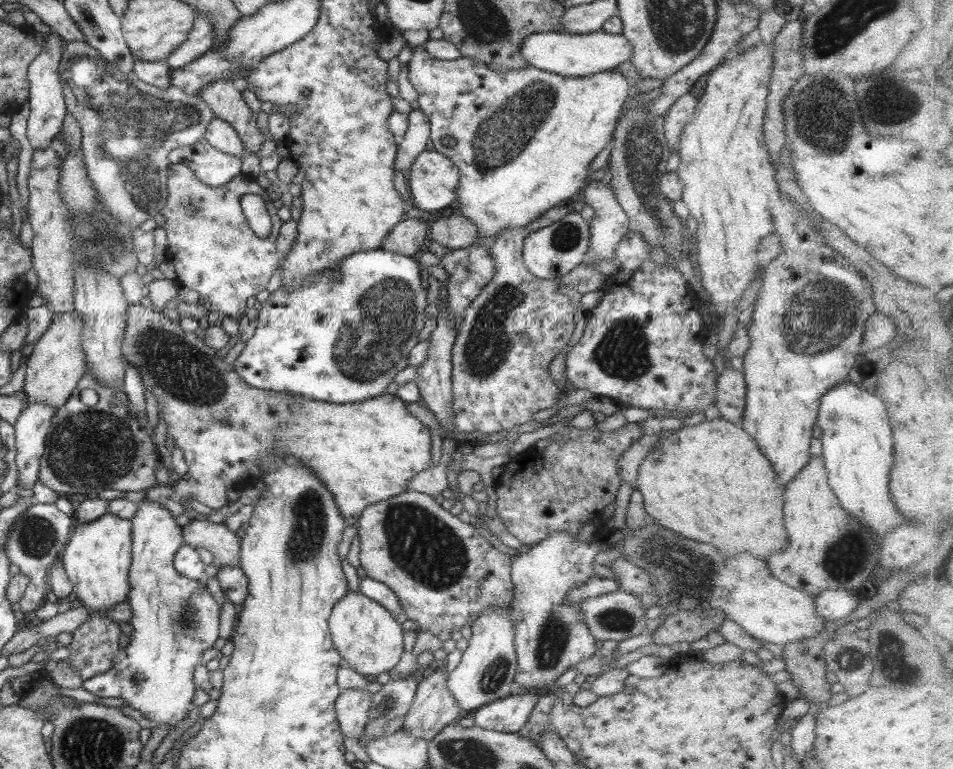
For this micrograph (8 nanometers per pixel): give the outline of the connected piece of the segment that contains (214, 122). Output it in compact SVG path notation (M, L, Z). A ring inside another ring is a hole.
M216 116L210 120L203 138L220 152L226 152L226 154L232 154L232 156L241 158L246 155L244 143L242 143L232 125Z

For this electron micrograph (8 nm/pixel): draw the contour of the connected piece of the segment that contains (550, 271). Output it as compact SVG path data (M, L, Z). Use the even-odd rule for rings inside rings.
M571 213L529 236L523 243L523 260L528 271L541 280L565 276L586 260L591 233L589 223L580 213Z

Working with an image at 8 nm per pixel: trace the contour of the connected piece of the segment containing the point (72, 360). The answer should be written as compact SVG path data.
M76 310L62 312L53 316L50 326L34 346L34 351L28 357L24 391L28 403L44 402L54 408L66 404L72 391L78 386L85 374L86 354L82 351L81 341L84 320Z

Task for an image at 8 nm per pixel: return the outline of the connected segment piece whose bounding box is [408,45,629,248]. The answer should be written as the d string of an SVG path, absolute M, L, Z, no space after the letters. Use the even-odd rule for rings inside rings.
M424 46L411 47L412 57L408 63L408 79L418 93L418 106L420 110L429 118L431 126L431 139L435 150L447 156L458 168L460 172L460 183L456 189L456 199L459 211L456 214L464 216L472 225L478 228L477 245L489 248L495 237L504 230L512 228L521 228L531 224L536 218L539 218L551 210L553 207L561 207L564 202L570 200L580 188L584 188L589 183L589 169L592 160L609 147L613 140L613 134L617 127L618 114L622 106L626 104L628 96L628 80L626 77L616 71L604 71L596 75L586 77L565 77L560 74L546 74L534 67L518 68L504 73L497 73L482 61L460 56L456 60L438 60L430 56Z

